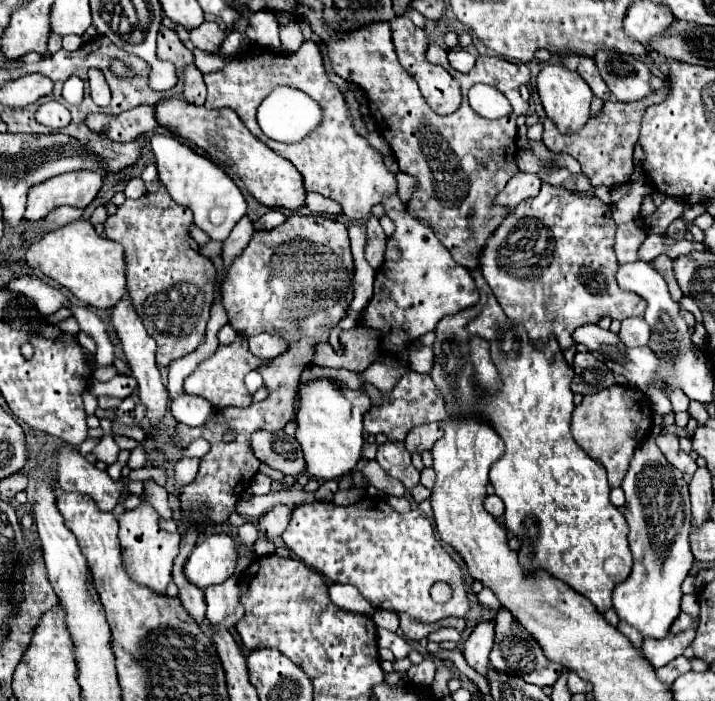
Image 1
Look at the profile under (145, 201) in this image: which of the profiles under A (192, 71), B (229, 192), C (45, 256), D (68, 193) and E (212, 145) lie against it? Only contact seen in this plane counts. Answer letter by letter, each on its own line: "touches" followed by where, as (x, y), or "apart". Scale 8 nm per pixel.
A: apart
B: touches (178, 203)
C: touches (123, 258)
D: apart
E: apart

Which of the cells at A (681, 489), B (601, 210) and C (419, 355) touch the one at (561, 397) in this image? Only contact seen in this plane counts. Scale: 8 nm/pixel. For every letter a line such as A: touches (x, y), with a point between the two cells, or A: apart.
A: touches (631, 554)
B: touches (512, 321)
C: touches (433, 359)

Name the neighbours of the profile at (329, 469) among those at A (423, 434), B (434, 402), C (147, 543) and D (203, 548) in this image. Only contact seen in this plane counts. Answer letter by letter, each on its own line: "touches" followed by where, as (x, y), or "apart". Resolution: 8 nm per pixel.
A: apart
B: touches (362, 419)
C: apart
D: apart

